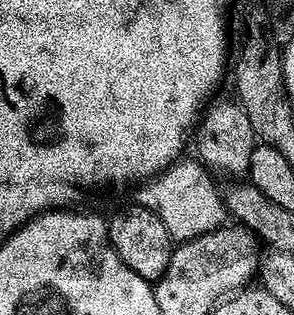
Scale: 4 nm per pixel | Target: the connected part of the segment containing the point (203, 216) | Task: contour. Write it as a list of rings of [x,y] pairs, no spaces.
[[[178,159],[156,175],[138,184],[134,204],[158,215],[172,242],[181,244],[220,228],[227,217],[224,200],[215,191],[208,170],[198,160]]]

